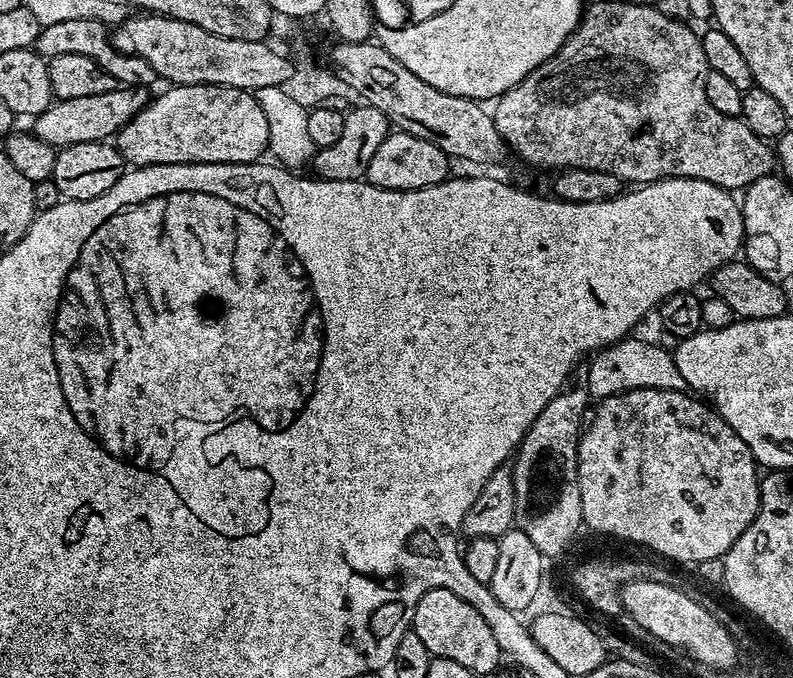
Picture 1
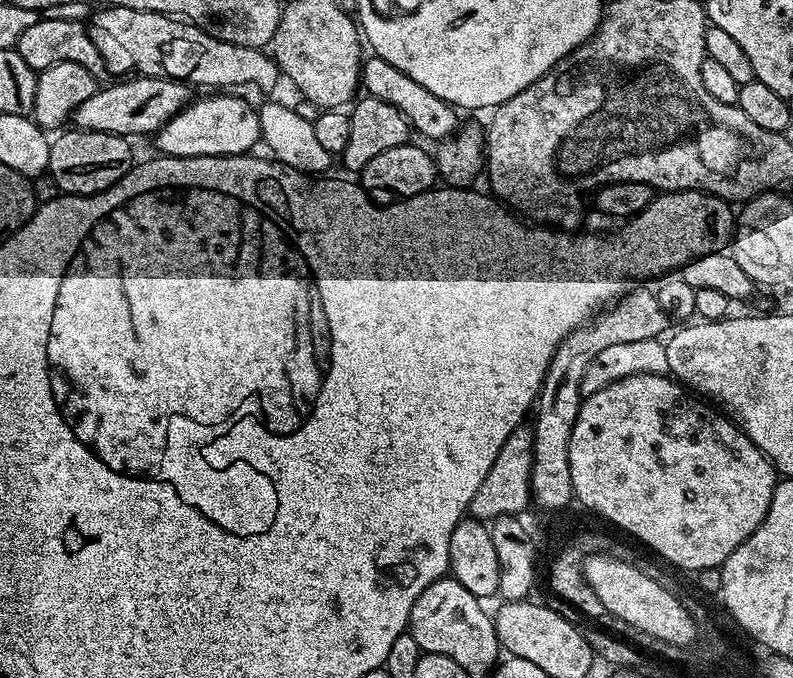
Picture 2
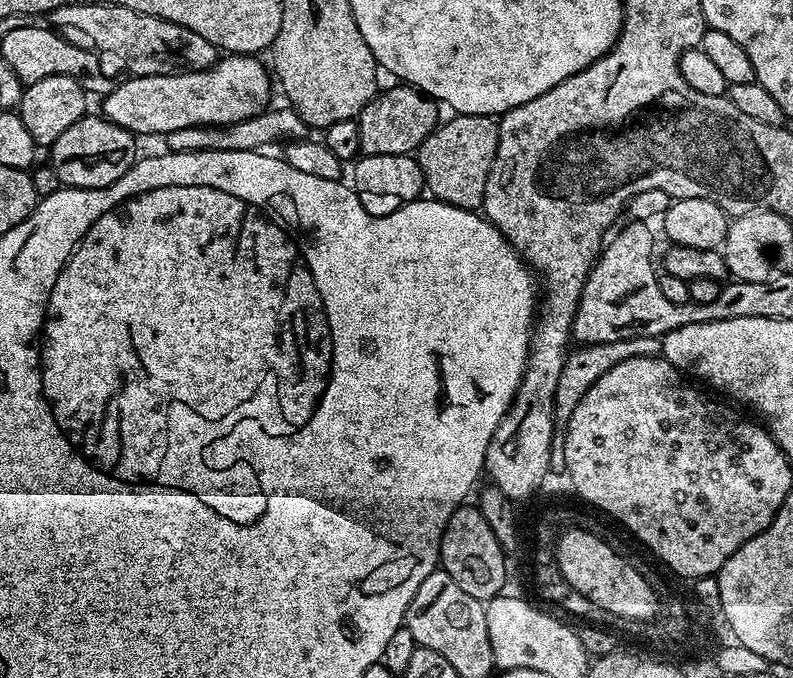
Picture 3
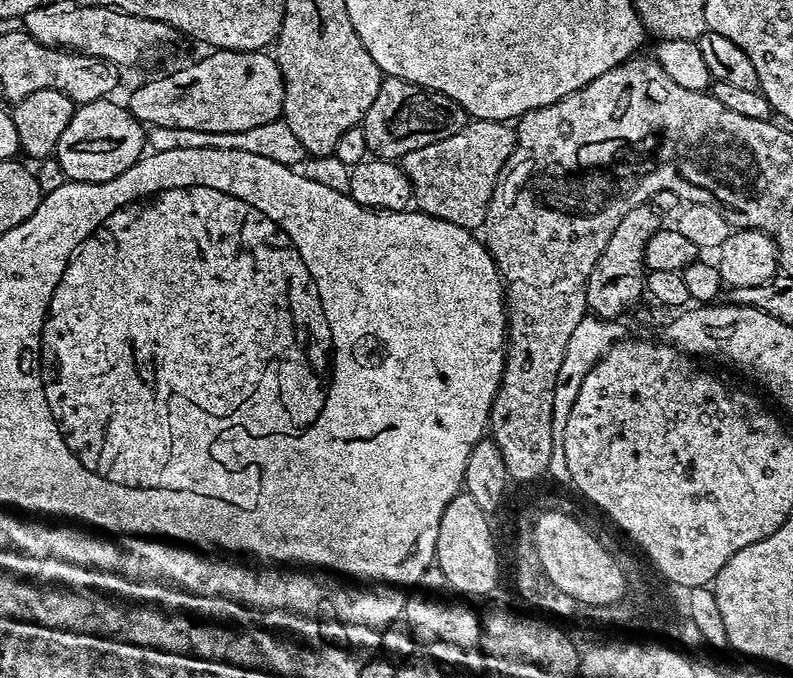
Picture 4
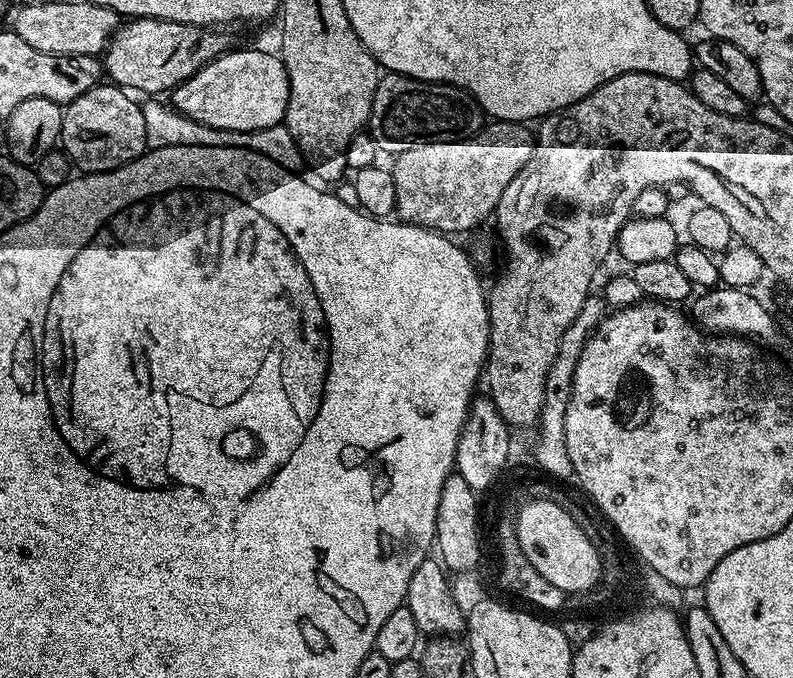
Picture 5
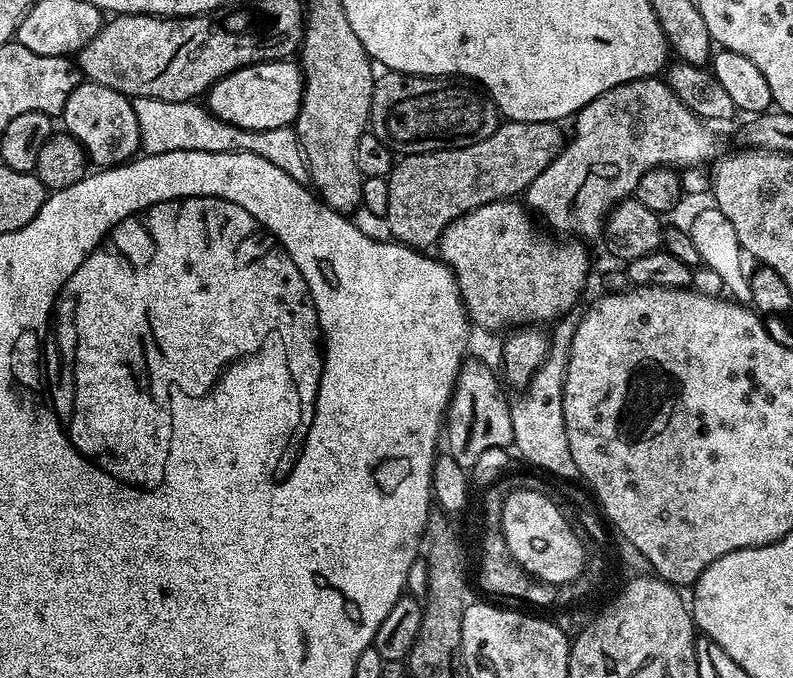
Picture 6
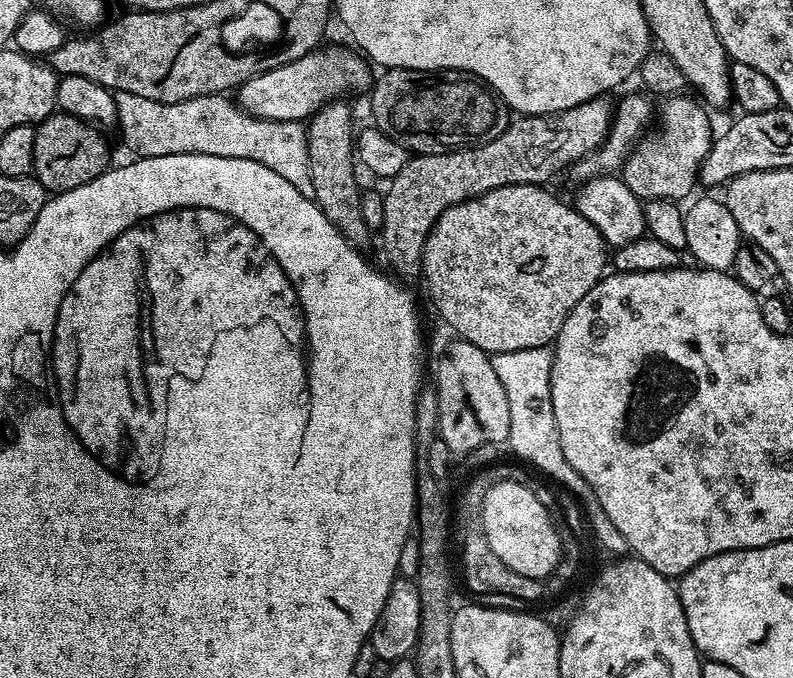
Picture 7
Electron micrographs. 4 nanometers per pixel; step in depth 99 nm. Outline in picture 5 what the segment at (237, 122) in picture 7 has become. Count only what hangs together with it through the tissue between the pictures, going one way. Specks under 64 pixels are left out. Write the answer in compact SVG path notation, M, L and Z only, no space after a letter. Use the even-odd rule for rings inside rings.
M148 98L143 101L142 118L146 120L146 142L148 148L169 148L170 146L218 146L219 148L243 148L245 153L256 152L259 156L265 156L274 161L281 168L289 170L299 169L302 164L300 148L296 139L290 134L290 130L284 124L275 124L262 130L253 132L231 132L230 130L218 130L210 126L202 126L202 122L194 122L194 118L184 116L167 103L159 104L159 99Z

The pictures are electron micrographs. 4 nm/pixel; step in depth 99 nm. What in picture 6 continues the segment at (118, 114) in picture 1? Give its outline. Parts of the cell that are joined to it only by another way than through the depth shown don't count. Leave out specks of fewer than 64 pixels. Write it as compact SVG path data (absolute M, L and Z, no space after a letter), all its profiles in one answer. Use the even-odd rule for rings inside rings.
M291 59L263 60L261 64L251 64L245 68L226 74L218 82L214 82L206 93L206 107L212 115L222 122L230 122L230 126L238 126L242 130L274 130L295 125L296 115L300 109L300 98L304 93L304 77L300 74L299 63Z

